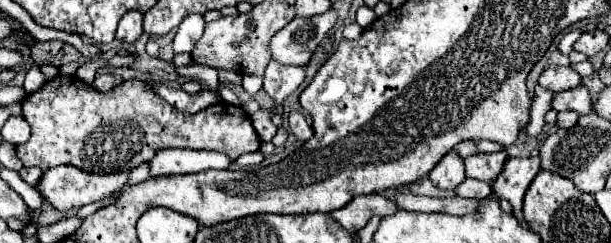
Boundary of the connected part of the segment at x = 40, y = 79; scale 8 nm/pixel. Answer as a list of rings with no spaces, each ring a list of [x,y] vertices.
[[[34,61],[31,70],[26,74],[23,87],[25,91],[29,93],[33,93],[38,91],[45,83],[46,79],[40,70],[40,65],[37,61]]]

